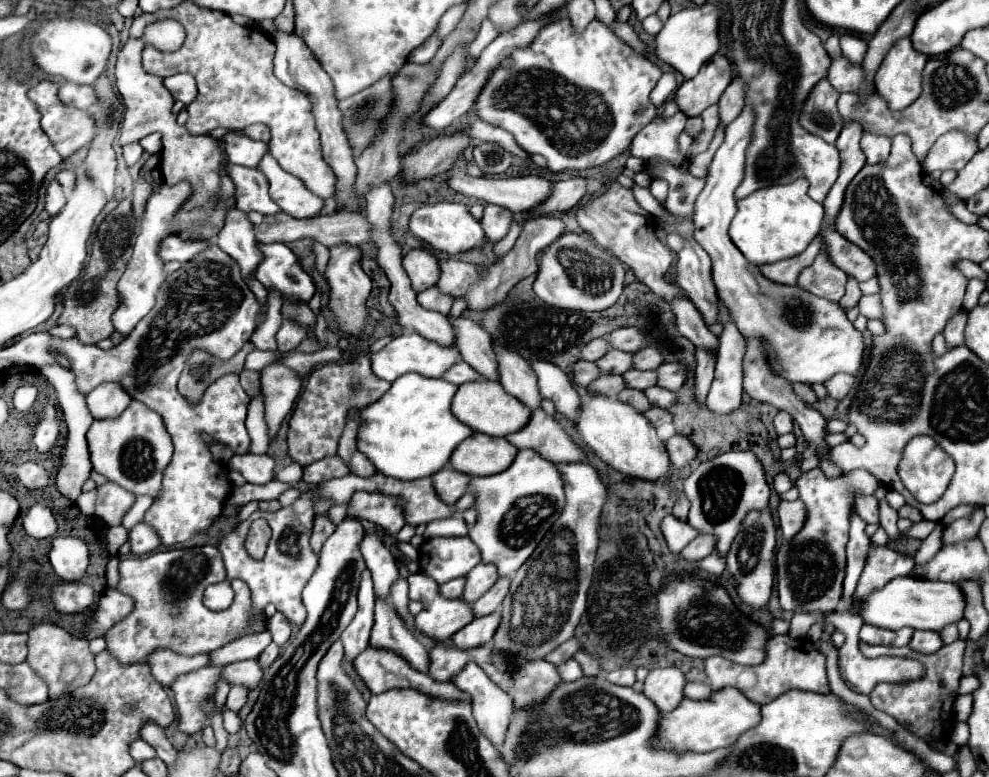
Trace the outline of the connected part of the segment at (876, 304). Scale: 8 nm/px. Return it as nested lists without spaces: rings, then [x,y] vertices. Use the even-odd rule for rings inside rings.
[[[862,295],[858,301],[858,313],[868,319],[882,319],[882,305],[878,295]]]

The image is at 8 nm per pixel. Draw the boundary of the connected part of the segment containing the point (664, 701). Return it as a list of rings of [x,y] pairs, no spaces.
[[[676,667],[652,669],[644,681],[644,695],[656,703],[656,707],[666,713],[674,711],[682,701],[682,689],[686,685],[684,673]]]

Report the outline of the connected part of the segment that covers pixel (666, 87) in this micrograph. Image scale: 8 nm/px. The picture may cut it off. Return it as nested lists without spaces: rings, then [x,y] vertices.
[[[664,73],[664,75],[660,77],[660,81],[658,81],[658,85],[654,87],[650,99],[652,99],[654,105],[662,107],[674,91],[676,91],[676,77],[674,77],[674,73]]]

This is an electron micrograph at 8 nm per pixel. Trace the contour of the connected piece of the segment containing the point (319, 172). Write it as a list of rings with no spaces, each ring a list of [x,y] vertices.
[[[190,1],[166,11],[142,13],[134,17],[130,37],[142,37],[142,31],[148,23],[164,17],[176,19],[184,25],[186,41],[174,53],[162,53],[154,47],[144,47],[142,67],[146,73],[158,77],[170,77],[176,73],[190,73],[196,77],[198,97],[186,107],[190,115],[186,129],[194,135],[202,135],[216,127],[238,131],[254,123],[264,123],[272,131],[270,153],[280,167],[302,179],[304,185],[318,197],[332,197],[336,179],[332,169],[322,159],[312,105],[304,93],[286,87],[272,73],[272,59],[276,51],[274,41],[252,25],[236,25],[230,15],[222,11],[206,11]]]

